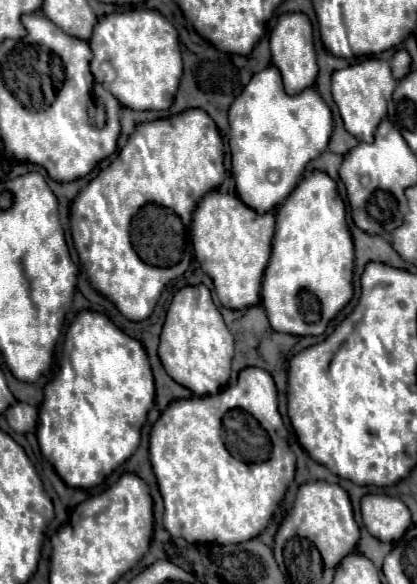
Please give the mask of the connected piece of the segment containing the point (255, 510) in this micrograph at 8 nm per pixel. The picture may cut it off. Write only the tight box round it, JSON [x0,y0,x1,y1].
[149,368,295,544]

